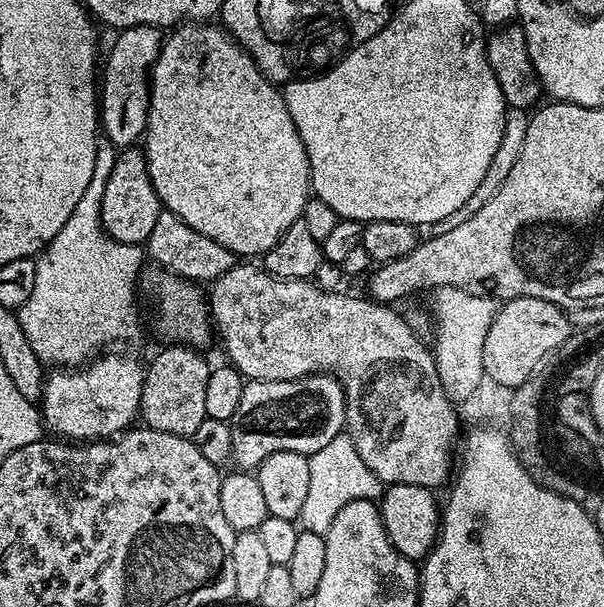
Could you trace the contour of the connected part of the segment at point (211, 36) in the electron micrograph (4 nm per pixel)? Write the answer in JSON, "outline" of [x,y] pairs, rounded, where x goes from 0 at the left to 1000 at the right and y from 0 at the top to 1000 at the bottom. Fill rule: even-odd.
{"outline":[[[298,40],[272,61],[270,77],[260,92],[257,107],[252,109],[247,124],[247,147],[250,170],[243,186],[243,217],[240,222],[240,252],[247,287],[252,293],[253,310],[268,333],[268,344],[286,349],[313,376],[333,382],[336,389],[346,389],[346,395],[359,395],[373,409],[379,409],[392,422],[402,418],[424,418],[434,422],[444,412],[450,412],[472,389],[472,382],[488,366],[502,357],[502,344],[508,328],[517,325],[515,311],[515,272],[512,257],[505,250],[505,237],[498,237],[498,224],[485,204],[485,191],[478,191],[478,178],[472,171],[464,143],[447,135],[432,117],[425,104],[401,81],[376,54],[361,41],[349,40]]]}

